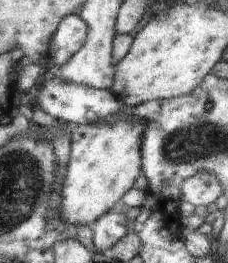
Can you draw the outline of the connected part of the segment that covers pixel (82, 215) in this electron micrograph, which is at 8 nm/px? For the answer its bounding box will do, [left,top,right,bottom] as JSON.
[60,113,144,229]

